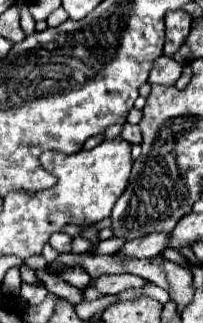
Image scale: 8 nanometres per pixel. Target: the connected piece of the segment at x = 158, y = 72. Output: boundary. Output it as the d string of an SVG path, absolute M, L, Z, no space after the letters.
M161 56L155 60L151 74L149 74L149 84L165 84L173 86L181 76L181 64L175 62L171 56Z

